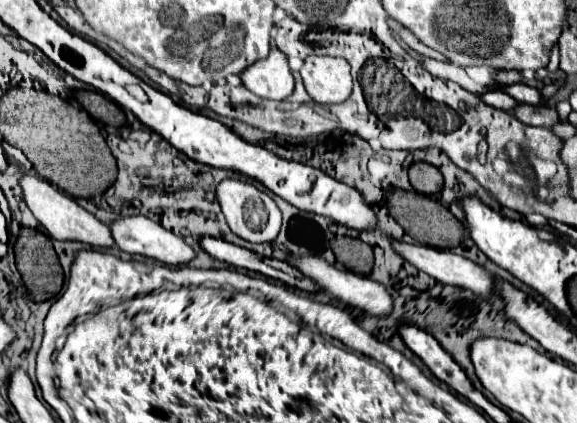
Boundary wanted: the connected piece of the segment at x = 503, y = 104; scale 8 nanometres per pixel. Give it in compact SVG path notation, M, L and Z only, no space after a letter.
M489 91L489 93L481 95L481 97L483 97L483 101L489 101L489 105L499 107L499 109L507 109L507 111L513 111L519 105L519 101L515 101L505 91Z

